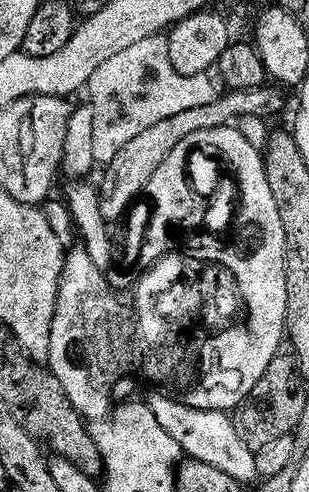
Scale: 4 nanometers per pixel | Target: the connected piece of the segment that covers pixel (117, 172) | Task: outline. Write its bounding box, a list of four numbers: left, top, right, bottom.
[98,84,284,224]

